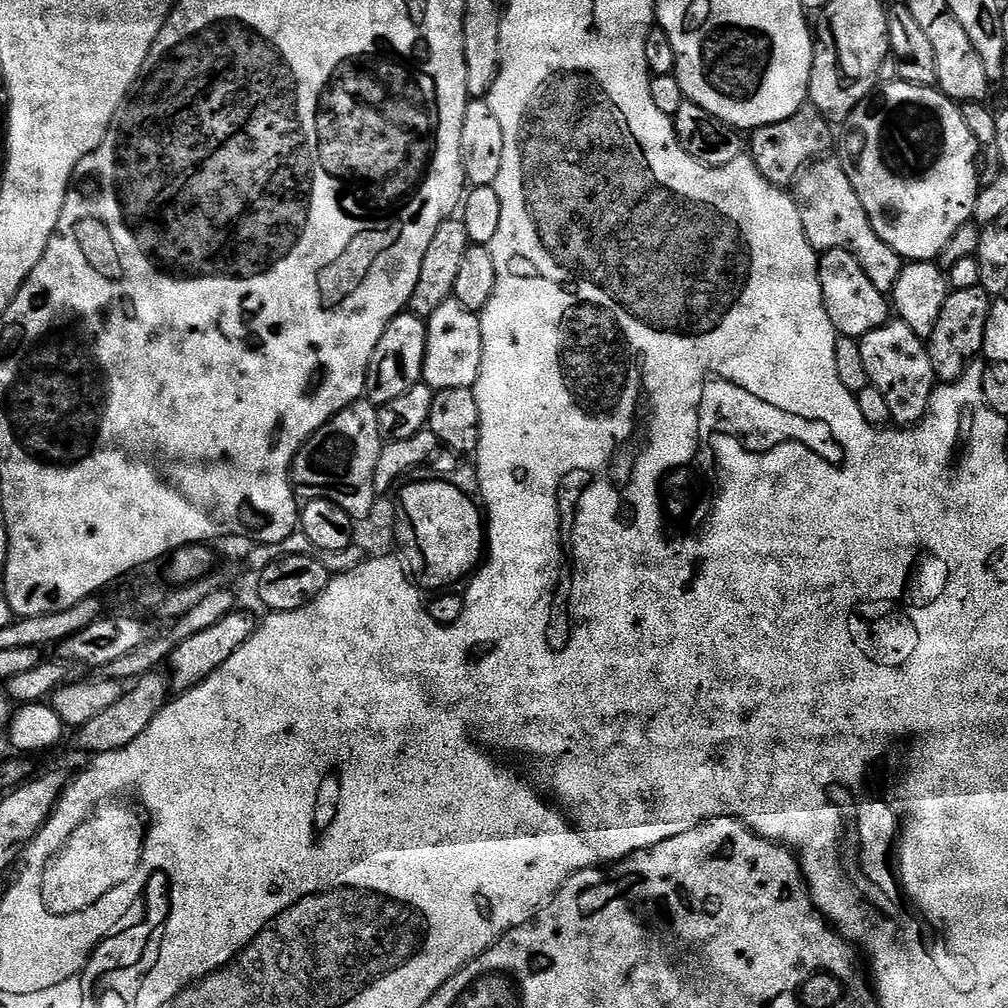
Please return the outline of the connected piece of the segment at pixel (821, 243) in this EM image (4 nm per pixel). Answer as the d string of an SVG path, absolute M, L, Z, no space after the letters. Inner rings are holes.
M828 159L812 161L796 178L794 199L802 218L802 230L817 253L823 254L830 250L853 252L879 292L891 294L906 262L897 252L890 250L890 246L878 238L874 226L870 226L870 218L839 159Z

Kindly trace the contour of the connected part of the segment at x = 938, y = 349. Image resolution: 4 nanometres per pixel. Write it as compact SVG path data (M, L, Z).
M985 288L949 291L942 314L938 314L938 322L934 322L934 334L930 334L926 342L930 366L934 366L934 374L940 384L949 384L962 378L968 365L983 353L989 307L990 297Z

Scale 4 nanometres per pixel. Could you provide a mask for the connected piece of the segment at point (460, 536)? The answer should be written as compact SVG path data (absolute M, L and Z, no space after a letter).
M427 479L417 484L405 483L405 488L399 489L398 512L408 519L408 525L399 529L398 555L405 572L421 589L448 590L481 563L486 548L486 524L473 497L442 479Z

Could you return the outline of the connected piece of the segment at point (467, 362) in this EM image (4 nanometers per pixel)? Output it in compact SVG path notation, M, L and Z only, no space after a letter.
M453 298L442 302L442 306L438 306L438 310L434 310L434 314L426 317L426 323L428 329L426 330L423 383L429 384L435 393L442 390L475 389L476 379L482 366L482 326L480 325L479 315L466 310L466 306L462 306L462 302Z

